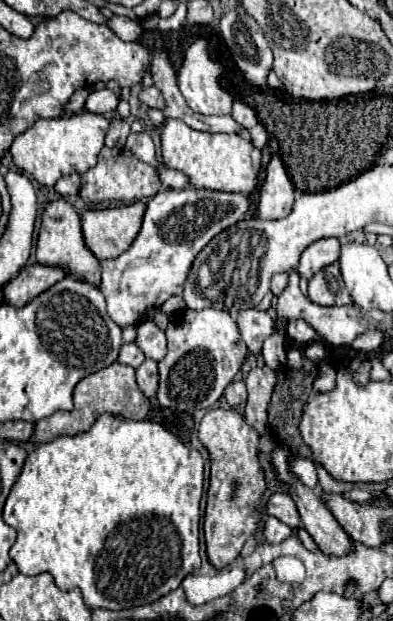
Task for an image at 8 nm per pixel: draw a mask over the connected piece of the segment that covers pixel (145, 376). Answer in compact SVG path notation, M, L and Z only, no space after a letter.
M146 359L138 369L136 369L136 379L138 379L138 387L142 389L142 393L156 403L156 391L158 391L158 363L152 359Z

